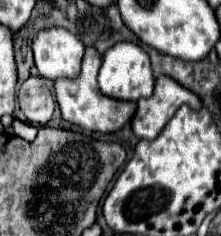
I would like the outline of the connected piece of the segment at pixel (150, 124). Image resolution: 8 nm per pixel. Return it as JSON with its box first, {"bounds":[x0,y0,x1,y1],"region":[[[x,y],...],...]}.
{"bounds":[131,76,201,140],"region":[[[159,76],[155,80],[155,92],[151,98],[141,98],[137,102],[137,112],[133,116],[131,128],[137,138],[153,140],[161,134],[167,122],[173,118],[179,106],[189,104],[193,110],[201,108],[201,98],[191,90],[185,90],[177,80],[169,76]]]}

